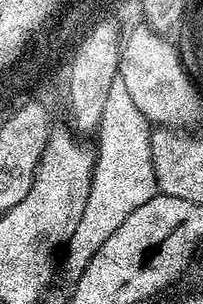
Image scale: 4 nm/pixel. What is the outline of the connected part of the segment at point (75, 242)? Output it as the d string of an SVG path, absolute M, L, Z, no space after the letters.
M119 79L113 81L107 92L106 105L102 110L101 123L98 130L100 142L94 145L94 164L90 195L86 199L86 209L82 211L82 219L78 219L78 227L74 227L74 235L70 235L70 243L62 253L62 277L68 283L74 283L86 271L90 259L122 227L126 215L137 207L142 207L154 196L157 196L154 167L150 159L150 122L134 103L130 91L126 91L126 83Z

